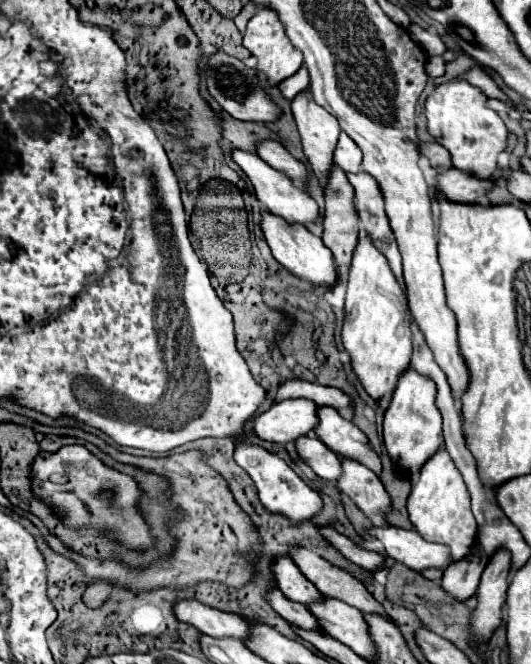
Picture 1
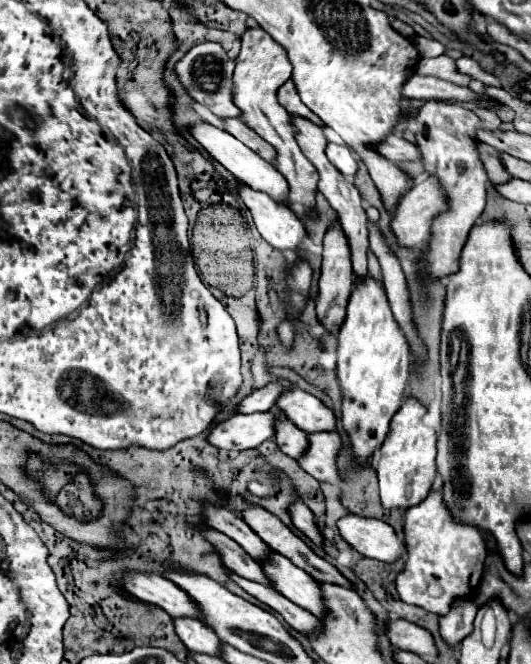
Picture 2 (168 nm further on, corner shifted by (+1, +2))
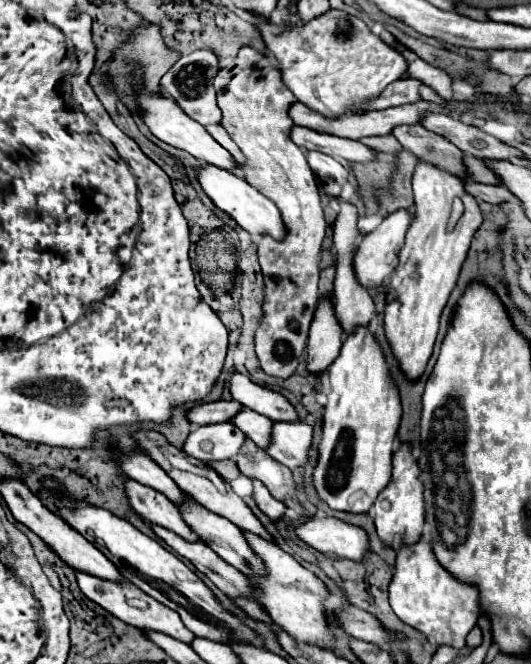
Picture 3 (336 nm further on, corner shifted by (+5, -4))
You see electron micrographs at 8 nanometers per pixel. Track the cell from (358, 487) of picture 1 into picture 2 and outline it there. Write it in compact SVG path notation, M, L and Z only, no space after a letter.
M337 432L313 434L309 436L309 456L305 456L305 460L299 460L299 464L319 482L335 482L341 480L337 468L337 458L341 450L343 442Z

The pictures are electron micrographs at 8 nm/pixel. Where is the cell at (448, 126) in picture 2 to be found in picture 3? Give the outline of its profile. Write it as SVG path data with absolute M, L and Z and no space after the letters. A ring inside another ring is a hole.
M419 162L413 174L413 198L415 198L415 214L413 222L407 230L405 244L399 252L399 264L393 270L389 284L385 288L387 304L385 304L385 336L389 340L391 352L399 362L401 372L407 380L415 382L425 372L425 366L433 354L435 338L439 332L439 318L447 304L447 298L457 284L457 274L461 270L461 262L469 250L469 242L477 228L481 226L481 210L475 198L469 198L463 190L463 180L437 170L437 166L427 166L427 162ZM455 198L461 198L465 204L465 214L457 222L453 232L445 230L451 204Z

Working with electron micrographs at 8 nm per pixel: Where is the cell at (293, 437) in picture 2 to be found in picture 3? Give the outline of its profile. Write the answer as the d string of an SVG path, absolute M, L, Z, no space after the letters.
M245 408L245 410L239 410L229 422L235 424L259 448L265 448L269 444L269 430L271 430L271 420L269 418Z

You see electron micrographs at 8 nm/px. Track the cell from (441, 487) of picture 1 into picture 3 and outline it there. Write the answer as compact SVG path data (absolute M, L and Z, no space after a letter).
M425 540L417 546L405 546L397 552L395 574L389 586L389 602L393 612L409 626L419 630L427 640L439 646L463 648L465 638L479 618L479 594L469 584L459 584L443 566L433 558L433 550Z

